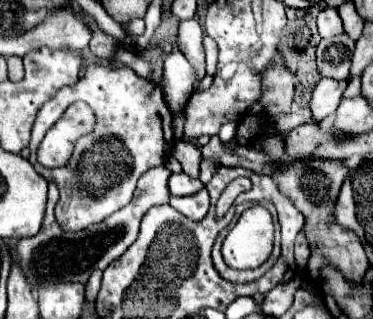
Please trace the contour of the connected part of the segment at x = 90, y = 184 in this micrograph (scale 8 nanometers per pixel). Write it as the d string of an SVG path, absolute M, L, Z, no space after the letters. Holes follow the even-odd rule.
M93 63L85 67L85 75L75 85L59 89L59 93L41 107L31 133L29 161L39 175L43 175L47 181L53 179L59 185L55 219L63 231L87 229L89 225L97 225L111 213L123 209L131 201L141 173L149 171L151 167L159 167L169 159L173 133L165 131L163 127L161 107L167 105L159 85L139 79L129 67L103 67ZM75 101L85 101L95 111L95 131L77 141L73 159L67 167L47 169L35 157L41 137L45 137L47 129Z

